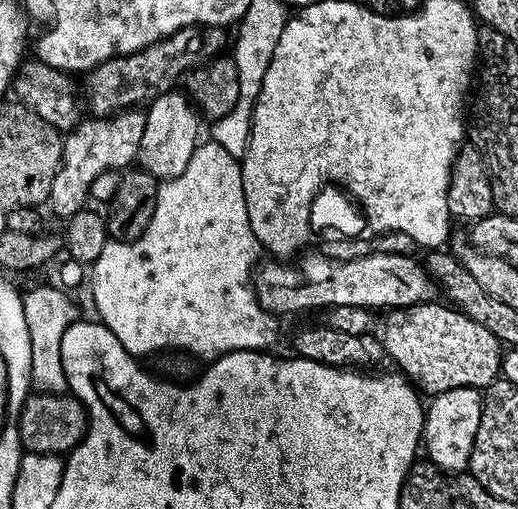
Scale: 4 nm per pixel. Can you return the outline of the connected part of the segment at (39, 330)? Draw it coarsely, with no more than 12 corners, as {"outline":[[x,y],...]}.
{"outline":[[59,286],[23,293],[37,393],[68,392],[62,334],[82,316]]}

